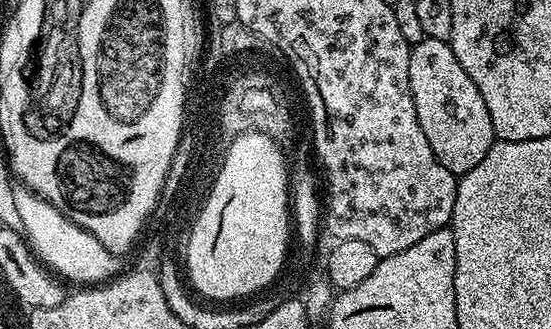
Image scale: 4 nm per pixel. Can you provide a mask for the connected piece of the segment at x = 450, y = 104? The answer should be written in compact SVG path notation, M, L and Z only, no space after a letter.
M425 37L419 45L413 46L408 59L408 79L412 87L412 99L420 131L424 131L424 139L428 139L438 162L448 167L448 171L452 171L455 175L472 171L472 167L476 167L476 163L480 163L484 155L488 155L496 138L492 131L492 119L488 119L488 107L484 107L484 99L476 83L468 79L468 71L460 67L460 59L456 59L449 41Z

